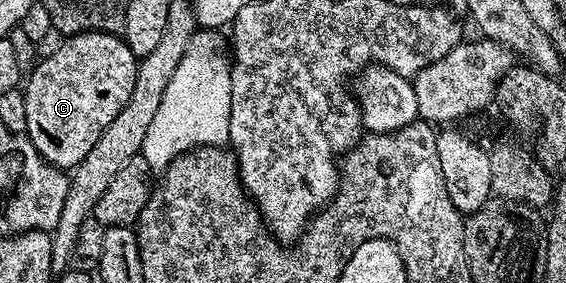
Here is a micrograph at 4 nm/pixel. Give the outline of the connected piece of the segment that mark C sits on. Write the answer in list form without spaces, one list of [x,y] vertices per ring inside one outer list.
[[[98,30],[62,38],[55,53],[38,58],[23,83],[27,101],[27,129],[24,134],[51,166],[72,169],[87,157],[87,153],[91,153],[95,141],[103,137],[103,129],[107,129],[107,125],[119,117],[119,109],[127,105],[131,89],[135,89],[138,62],[139,56],[131,53],[120,34]]]

